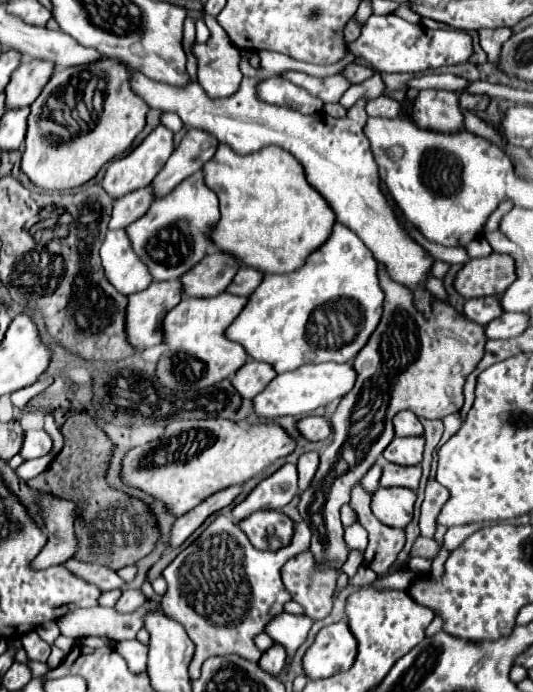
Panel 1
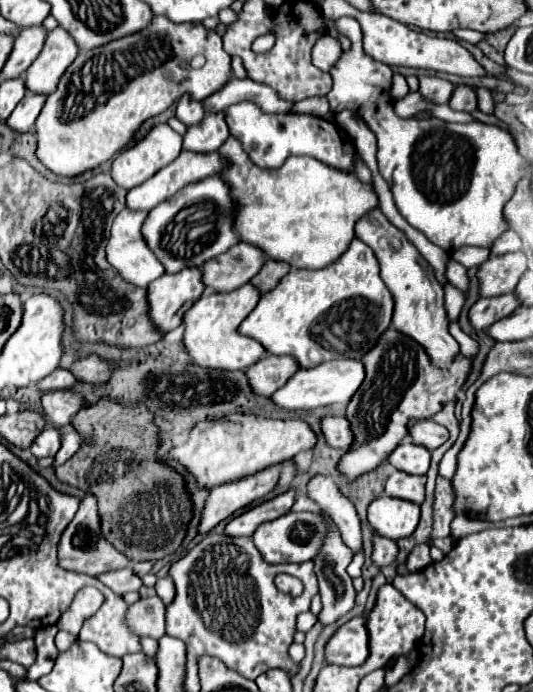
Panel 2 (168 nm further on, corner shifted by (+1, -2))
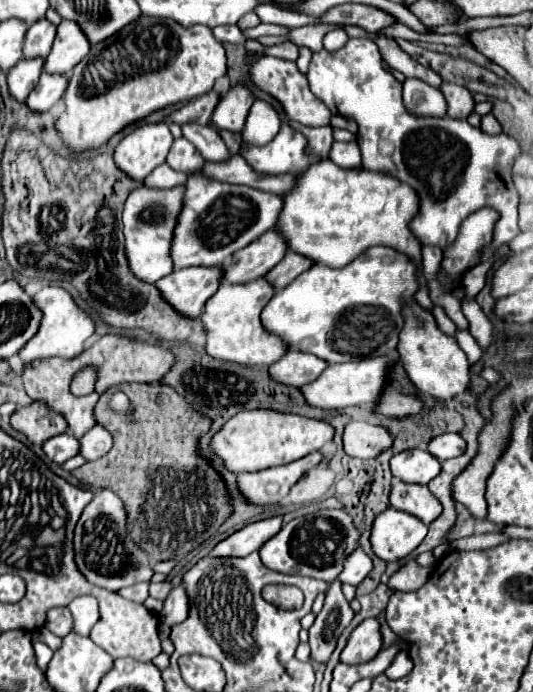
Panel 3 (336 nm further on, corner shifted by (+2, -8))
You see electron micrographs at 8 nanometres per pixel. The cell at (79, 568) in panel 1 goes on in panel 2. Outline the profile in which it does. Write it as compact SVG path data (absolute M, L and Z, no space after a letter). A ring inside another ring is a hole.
M120 569L120 571L110 571L98 577L104 585L108 585L114 593L124 595L128 591L138 591L142 587L142 579L134 575L132 569Z

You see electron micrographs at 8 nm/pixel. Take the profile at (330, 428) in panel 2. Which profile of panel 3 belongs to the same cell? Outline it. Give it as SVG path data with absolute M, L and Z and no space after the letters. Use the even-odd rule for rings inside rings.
M353 421L343 431L343 449L349 457L371 459L389 447L389 431L381 425Z

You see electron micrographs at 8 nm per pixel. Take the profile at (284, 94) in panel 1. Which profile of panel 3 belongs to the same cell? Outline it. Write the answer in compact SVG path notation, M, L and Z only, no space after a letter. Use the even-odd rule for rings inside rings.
M211 91L207 95L201 95L193 101L189 101L187 105L183 105L181 109L177 109L167 123L199 123L199 125L209 125L211 121L211 113L215 111L215 107L219 105L221 95L217 91Z

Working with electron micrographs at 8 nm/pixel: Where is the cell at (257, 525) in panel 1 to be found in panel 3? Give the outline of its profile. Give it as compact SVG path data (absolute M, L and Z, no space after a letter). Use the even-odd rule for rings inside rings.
M321 509L283 525L277 535L263 543L259 555L263 565L273 571L333 581L343 569L345 557L357 547L357 541L359 533L343 509Z

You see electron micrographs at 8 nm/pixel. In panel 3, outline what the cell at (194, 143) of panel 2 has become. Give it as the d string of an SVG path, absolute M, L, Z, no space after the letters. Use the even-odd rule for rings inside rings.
M237 85L221 95L221 105L213 111L211 123L219 129L241 133L249 107L253 105L253 95L247 87Z

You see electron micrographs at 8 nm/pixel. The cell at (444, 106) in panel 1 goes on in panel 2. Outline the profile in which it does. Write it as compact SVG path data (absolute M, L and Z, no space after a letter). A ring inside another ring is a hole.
M420 75L418 81L420 81L420 93L424 97L428 97L430 101L434 101L434 103L450 101L450 95L454 91L454 85L450 81L434 77L434 75Z

